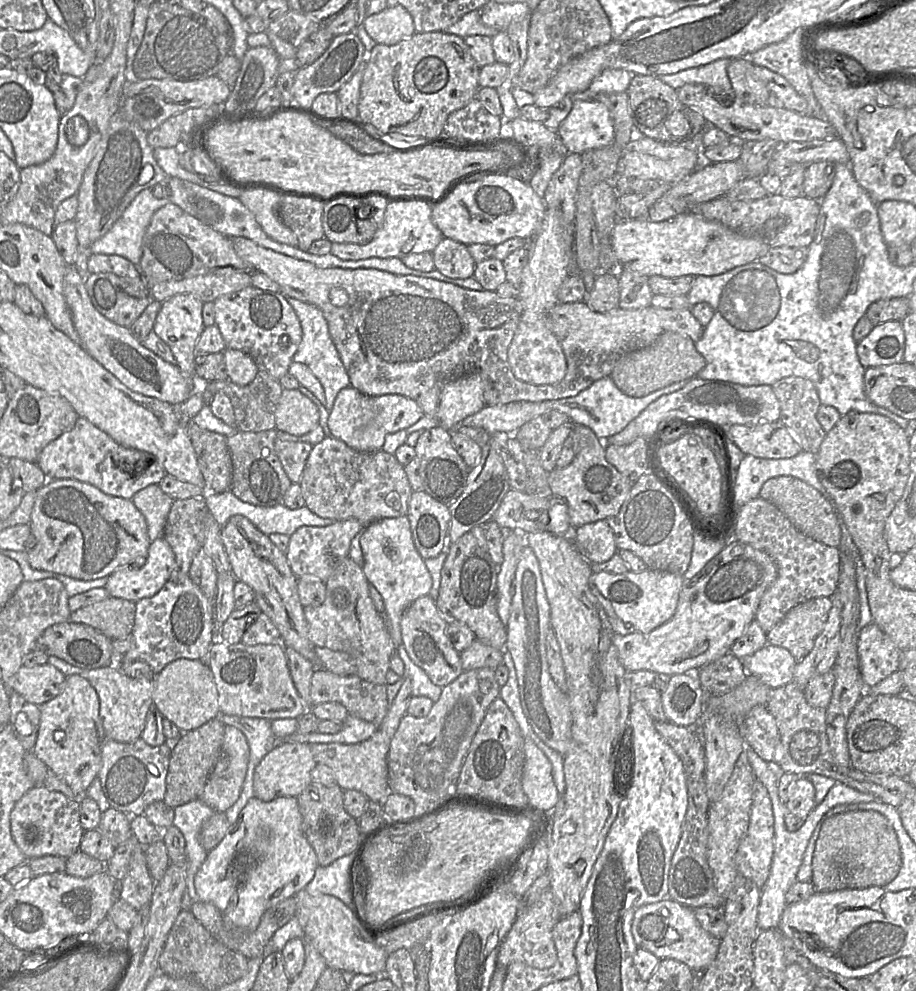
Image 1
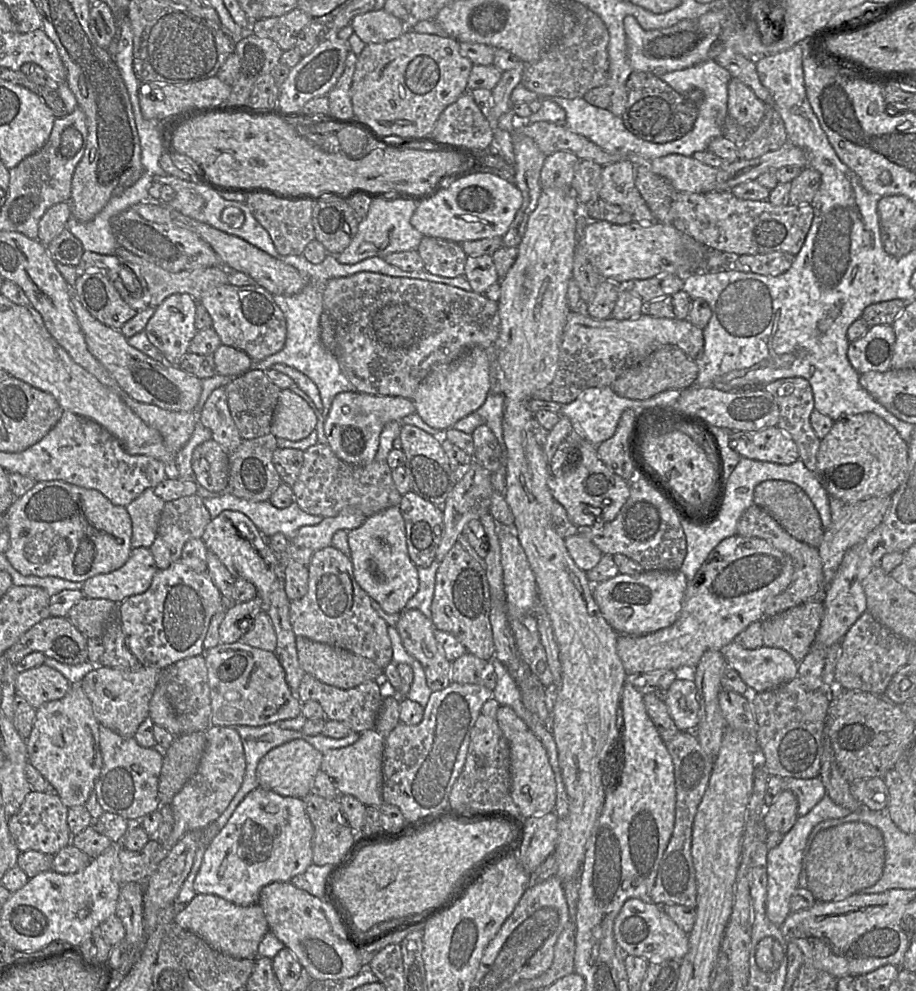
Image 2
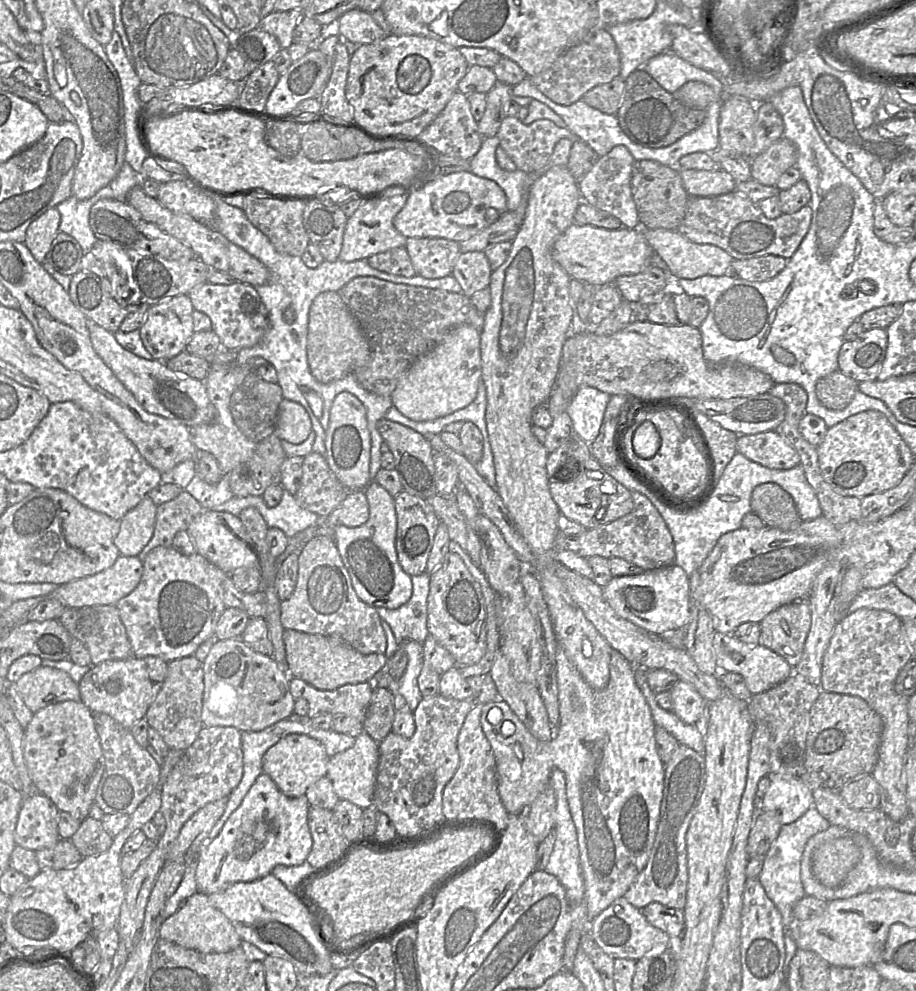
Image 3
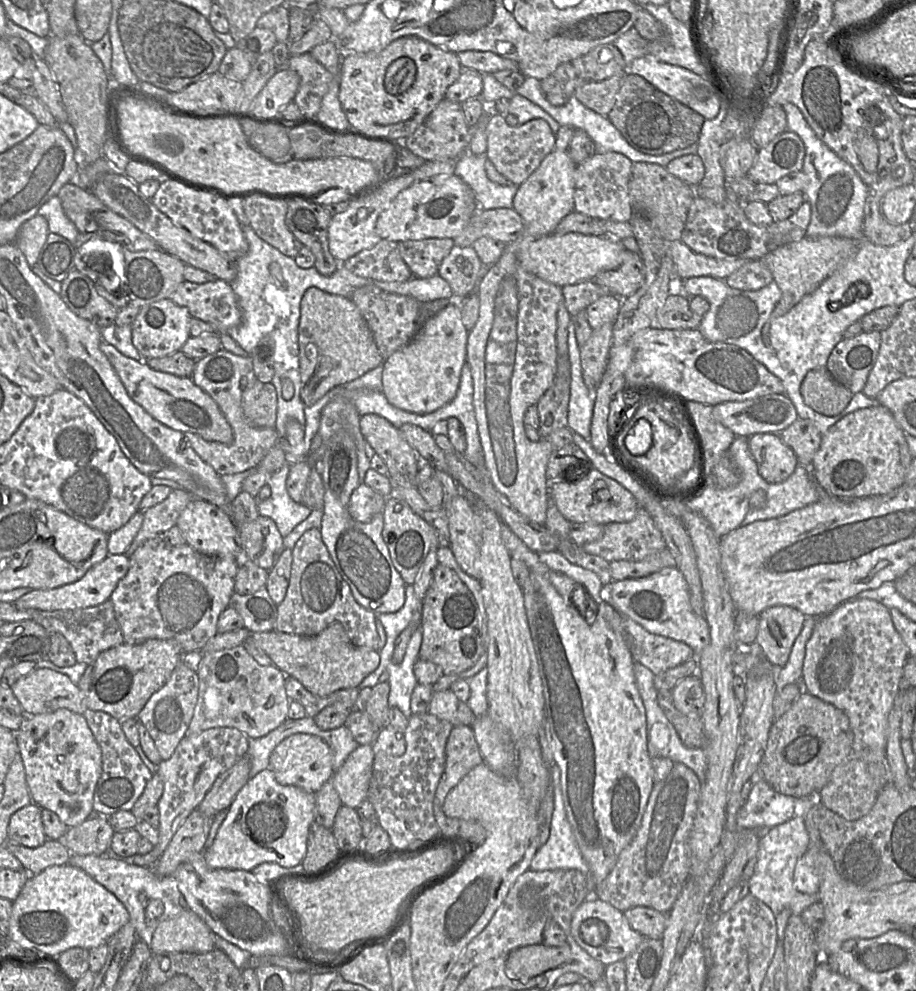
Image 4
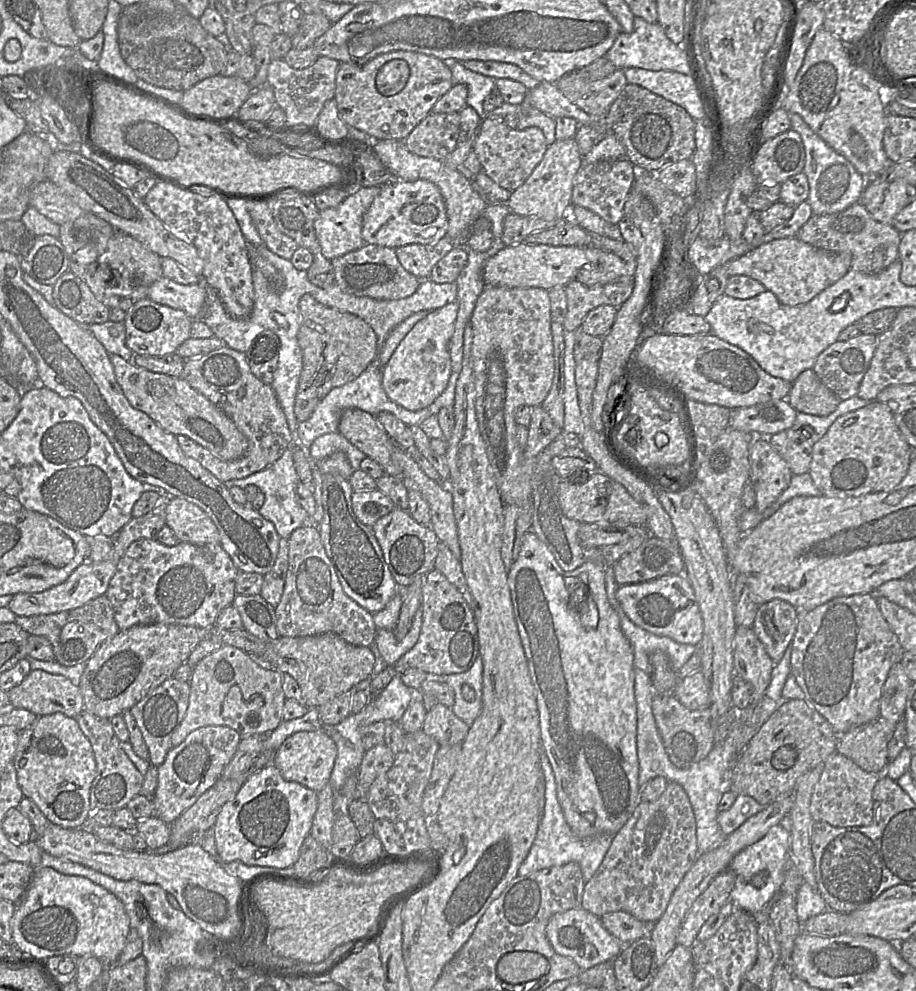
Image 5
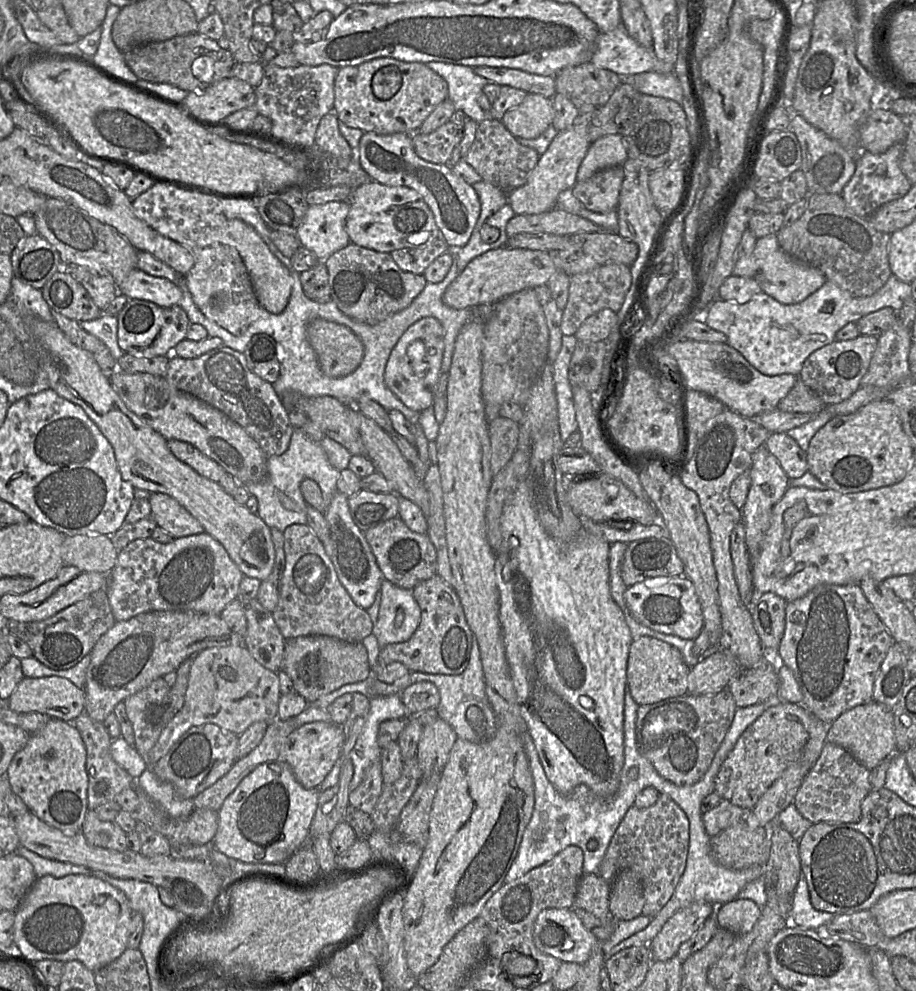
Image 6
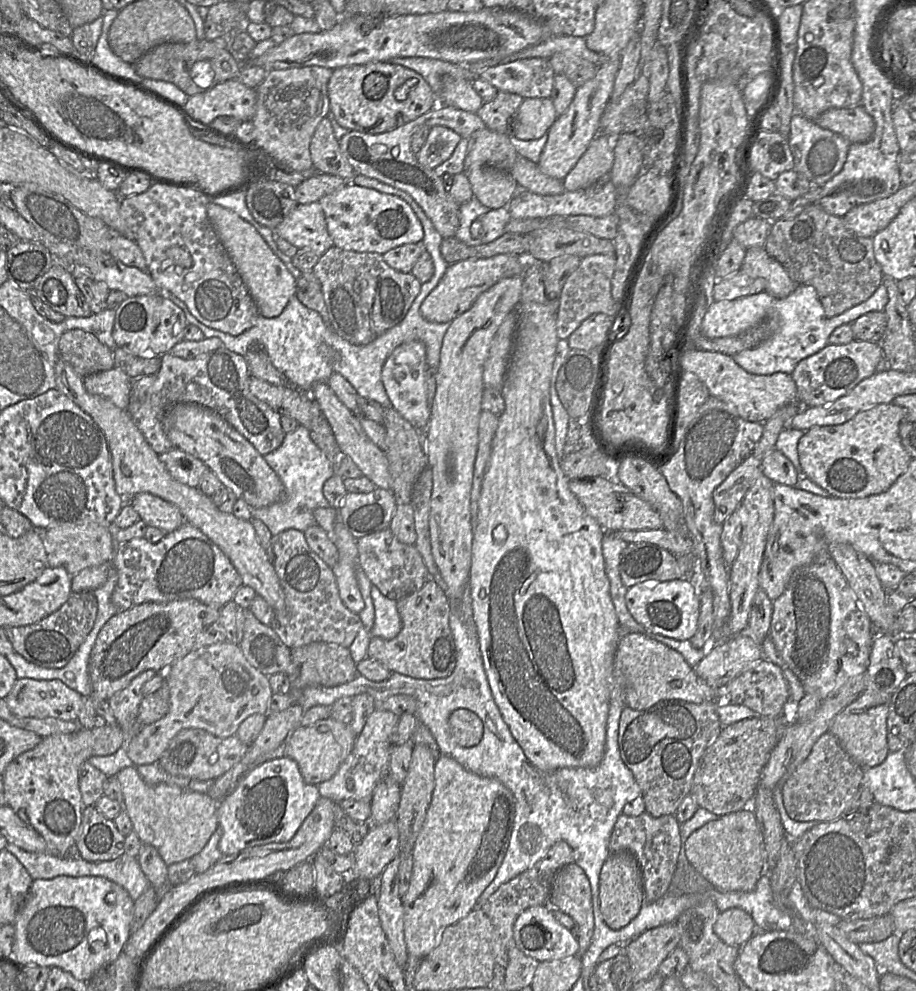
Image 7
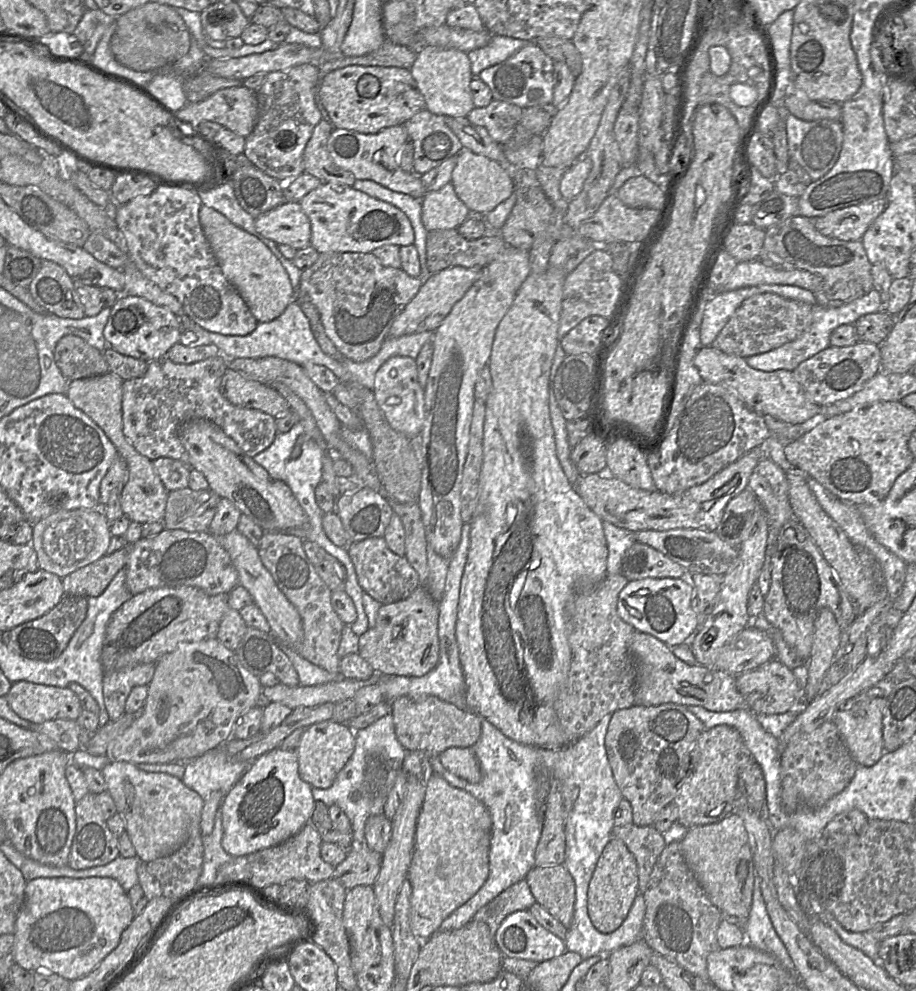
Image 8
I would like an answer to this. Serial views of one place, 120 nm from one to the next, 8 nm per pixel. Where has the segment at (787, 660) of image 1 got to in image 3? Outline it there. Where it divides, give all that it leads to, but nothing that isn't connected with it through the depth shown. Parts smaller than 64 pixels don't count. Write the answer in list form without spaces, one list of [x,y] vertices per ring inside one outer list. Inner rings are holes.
[[[715,632],[713,648],[718,670],[720,672],[733,672],[741,675],[752,695],[775,687],[794,673],[794,668],[780,655],[759,644],[747,645],[737,639],[733,634]]]

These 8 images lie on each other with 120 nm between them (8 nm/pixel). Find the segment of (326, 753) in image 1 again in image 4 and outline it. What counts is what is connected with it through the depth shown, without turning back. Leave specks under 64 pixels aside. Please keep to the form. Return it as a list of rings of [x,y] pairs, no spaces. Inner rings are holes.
[[[372,744],[359,745],[334,772],[331,782],[342,805],[357,808],[367,798],[374,757]]]

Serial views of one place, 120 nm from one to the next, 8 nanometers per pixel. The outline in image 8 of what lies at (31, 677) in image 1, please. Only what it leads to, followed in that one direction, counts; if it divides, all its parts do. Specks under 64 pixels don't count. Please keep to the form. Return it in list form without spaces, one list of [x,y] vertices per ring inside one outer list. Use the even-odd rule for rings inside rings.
[[[27,681],[12,683],[6,695],[11,709],[32,724],[49,720],[77,720],[83,707],[68,687],[47,686]]]

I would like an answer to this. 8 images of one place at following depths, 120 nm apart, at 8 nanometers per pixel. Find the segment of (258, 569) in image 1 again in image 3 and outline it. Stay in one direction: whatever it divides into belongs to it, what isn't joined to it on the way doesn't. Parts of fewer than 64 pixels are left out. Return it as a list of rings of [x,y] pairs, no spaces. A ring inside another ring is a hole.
[[[204,510],[188,527],[187,531],[197,553],[229,575],[242,567],[258,567],[259,559],[253,542],[239,519],[228,512]]]

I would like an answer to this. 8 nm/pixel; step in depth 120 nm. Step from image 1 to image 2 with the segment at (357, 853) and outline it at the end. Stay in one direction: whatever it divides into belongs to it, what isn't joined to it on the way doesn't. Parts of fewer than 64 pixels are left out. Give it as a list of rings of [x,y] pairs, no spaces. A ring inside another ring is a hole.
[[[337,863],[331,865],[317,866],[311,864],[304,873],[292,878],[291,884],[298,889],[322,899],[333,902],[333,892],[331,889],[331,877]]]

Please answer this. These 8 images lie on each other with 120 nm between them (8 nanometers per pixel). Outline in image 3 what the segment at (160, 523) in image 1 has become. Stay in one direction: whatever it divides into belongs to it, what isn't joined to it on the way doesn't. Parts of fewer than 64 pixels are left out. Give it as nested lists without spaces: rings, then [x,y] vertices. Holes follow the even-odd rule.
[[[145,496],[120,520],[120,530],[114,544],[122,556],[138,556],[151,540],[157,507],[148,496]]]

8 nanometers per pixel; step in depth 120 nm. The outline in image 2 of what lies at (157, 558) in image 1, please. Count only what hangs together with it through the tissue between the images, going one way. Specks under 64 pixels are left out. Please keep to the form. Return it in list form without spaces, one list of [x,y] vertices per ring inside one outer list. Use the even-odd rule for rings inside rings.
[[[149,548],[132,549],[122,567],[87,579],[81,591],[85,598],[107,599],[120,604],[131,596],[146,592],[158,570]]]

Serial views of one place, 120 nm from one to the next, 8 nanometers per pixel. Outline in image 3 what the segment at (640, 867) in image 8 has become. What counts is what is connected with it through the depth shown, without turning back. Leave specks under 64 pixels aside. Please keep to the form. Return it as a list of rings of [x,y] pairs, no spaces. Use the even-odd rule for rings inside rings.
[[[679,744],[665,765],[663,796],[655,840],[643,870],[623,895],[630,904],[642,909],[657,902],[669,908],[683,909],[688,881],[686,833],[695,814],[705,784],[705,756]]]

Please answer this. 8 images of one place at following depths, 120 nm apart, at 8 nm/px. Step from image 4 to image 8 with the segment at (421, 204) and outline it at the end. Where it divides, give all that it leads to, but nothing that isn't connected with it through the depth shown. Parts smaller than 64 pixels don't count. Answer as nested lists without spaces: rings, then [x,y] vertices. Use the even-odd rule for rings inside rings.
[[[322,183],[299,202],[311,225],[310,246],[320,254],[328,252],[371,253],[384,245],[413,245],[413,227],[404,212],[352,186]]]

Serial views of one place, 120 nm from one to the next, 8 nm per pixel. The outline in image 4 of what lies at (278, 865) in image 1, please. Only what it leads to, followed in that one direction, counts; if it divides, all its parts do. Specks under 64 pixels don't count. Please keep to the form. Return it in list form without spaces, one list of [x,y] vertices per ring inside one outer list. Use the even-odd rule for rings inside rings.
[[[269,768],[262,770],[247,781],[229,806],[213,844],[203,852],[206,864],[212,869],[243,871],[252,871],[262,863],[276,863],[284,868],[297,867],[306,855],[308,833],[314,819],[315,793],[281,785]]]

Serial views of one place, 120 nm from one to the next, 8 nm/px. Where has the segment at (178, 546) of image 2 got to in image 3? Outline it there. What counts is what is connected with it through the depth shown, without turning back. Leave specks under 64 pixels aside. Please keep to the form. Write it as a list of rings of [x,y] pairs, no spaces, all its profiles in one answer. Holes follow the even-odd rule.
[[[184,490],[176,498],[159,505],[153,536],[138,557],[143,561],[152,549],[171,547],[174,536],[180,531],[187,531],[203,511],[200,503]]]

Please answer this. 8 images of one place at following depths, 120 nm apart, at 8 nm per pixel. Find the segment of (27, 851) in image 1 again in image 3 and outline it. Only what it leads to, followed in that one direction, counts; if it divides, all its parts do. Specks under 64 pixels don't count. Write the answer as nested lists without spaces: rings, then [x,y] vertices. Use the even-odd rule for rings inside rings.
[[[37,791],[25,796],[14,832],[16,845],[34,851],[53,847],[60,840],[59,819],[60,811],[49,797]]]

